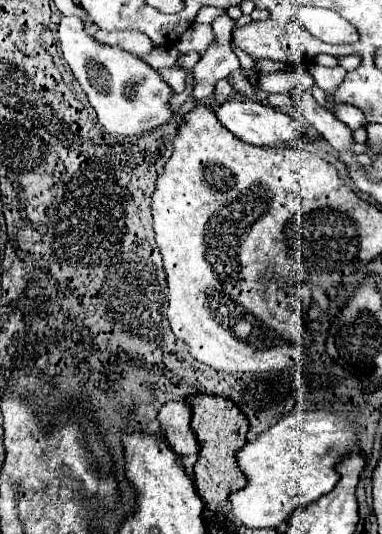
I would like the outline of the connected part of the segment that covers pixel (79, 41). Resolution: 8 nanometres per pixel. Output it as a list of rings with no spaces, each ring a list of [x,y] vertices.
[[[77,16],[61,18],[57,38],[63,58],[71,66],[81,88],[87,92],[89,102],[95,108],[95,118],[99,118],[99,126],[103,126],[107,134],[115,134],[115,138],[139,138],[139,134],[155,134],[157,126],[173,122],[173,110],[169,104],[173,90],[157,70],[145,64],[139,56],[125,52],[119,46],[97,42],[85,32],[85,26]]]

